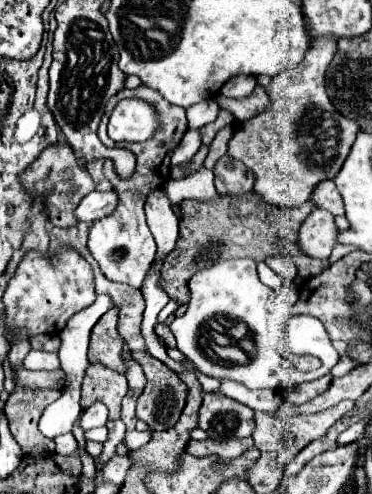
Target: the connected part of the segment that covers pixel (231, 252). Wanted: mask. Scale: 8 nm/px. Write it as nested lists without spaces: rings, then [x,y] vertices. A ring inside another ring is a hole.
[[[247,192],[243,196],[217,196],[209,202],[201,200],[183,200],[183,220],[179,222],[179,240],[175,250],[167,256],[161,276],[163,288],[169,298],[177,300],[179,304],[189,302],[189,280],[191,276],[213,264],[213,260],[229,260],[229,258],[251,258],[261,262],[269,256],[283,254],[283,252],[301,252],[297,246],[297,232],[303,220],[315,210],[313,202],[307,202],[299,208],[275,208],[257,192]],[[279,216],[279,228],[277,228]],[[285,248],[285,250],[283,250]],[[179,258],[179,264],[173,266],[171,260]]]

